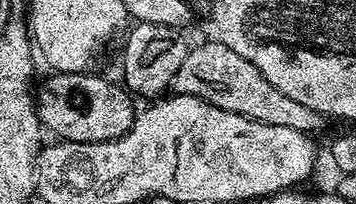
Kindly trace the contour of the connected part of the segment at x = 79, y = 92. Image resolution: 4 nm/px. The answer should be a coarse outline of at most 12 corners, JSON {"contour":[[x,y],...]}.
{"contour":[[54,72],[37,87],[55,139],[116,140],[135,99],[94,73]]}

